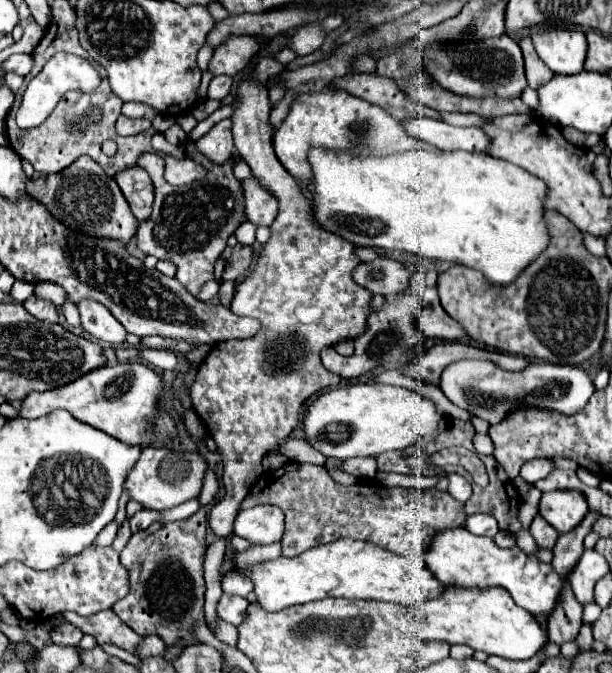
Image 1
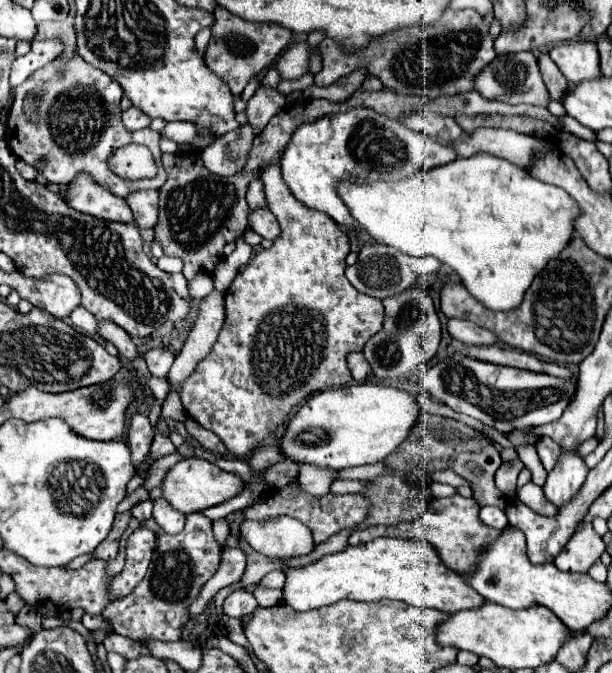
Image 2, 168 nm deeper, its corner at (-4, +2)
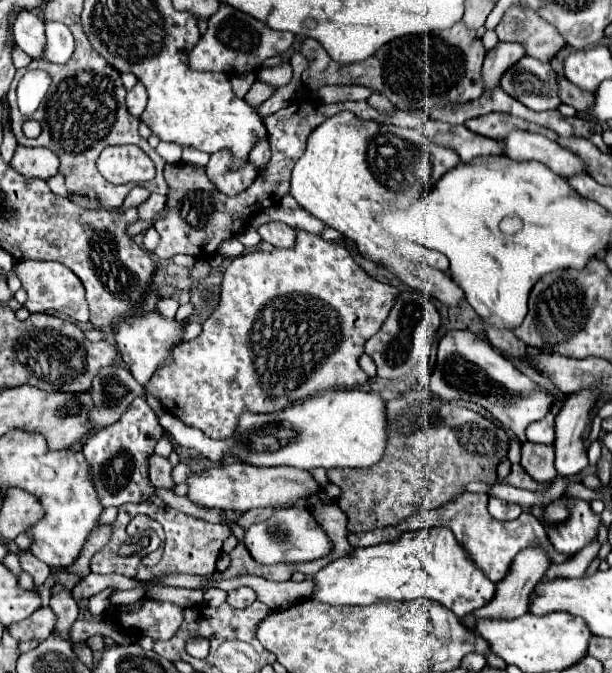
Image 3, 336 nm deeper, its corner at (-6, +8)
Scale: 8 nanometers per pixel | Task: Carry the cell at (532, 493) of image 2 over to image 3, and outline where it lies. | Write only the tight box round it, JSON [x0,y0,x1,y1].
[522,442,556,482]

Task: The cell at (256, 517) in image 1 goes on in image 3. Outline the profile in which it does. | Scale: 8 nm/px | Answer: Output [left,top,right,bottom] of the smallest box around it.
[242,508,332,564]

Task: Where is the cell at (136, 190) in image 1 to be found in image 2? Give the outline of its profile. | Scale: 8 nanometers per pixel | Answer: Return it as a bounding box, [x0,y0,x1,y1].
[126,190,158,228]

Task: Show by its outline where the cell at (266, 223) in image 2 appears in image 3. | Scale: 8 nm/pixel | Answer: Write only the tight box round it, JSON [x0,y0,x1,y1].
[258,222,296,248]

